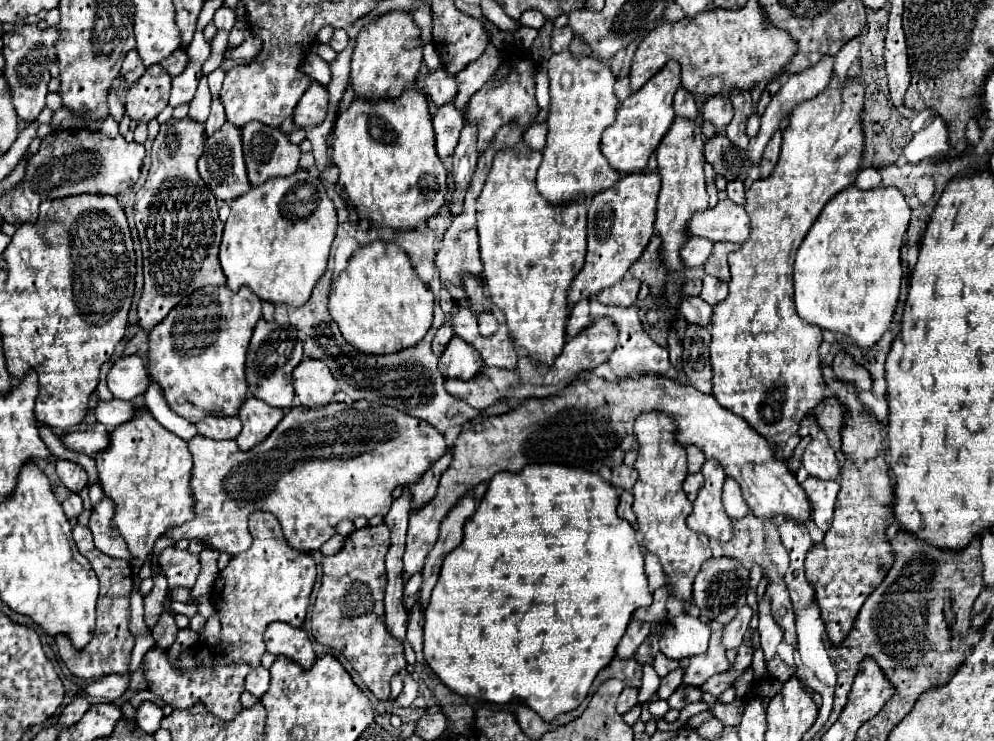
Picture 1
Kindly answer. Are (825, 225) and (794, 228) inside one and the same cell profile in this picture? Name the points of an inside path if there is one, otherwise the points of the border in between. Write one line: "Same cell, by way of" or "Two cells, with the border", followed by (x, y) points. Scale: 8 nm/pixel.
Two cells, with the border (794, 283), (795, 257), (803, 239), (809, 233), (809, 229), (817, 220), (825, 205), (837, 193), (844, 191), (847, 187), (854, 186)

